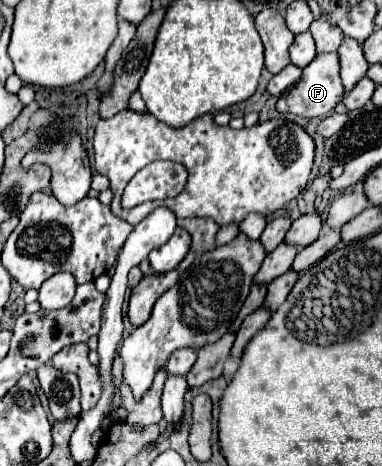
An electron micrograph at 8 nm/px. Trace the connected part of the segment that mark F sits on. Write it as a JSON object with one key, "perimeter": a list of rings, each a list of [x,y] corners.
{"perimeter":[[[320,53],[314,57],[314,61],[302,69],[300,81],[288,89],[276,103],[278,113],[294,113],[300,117],[326,117],[338,101],[344,97],[344,87],[340,81],[340,65],[338,65],[338,53]]]}

